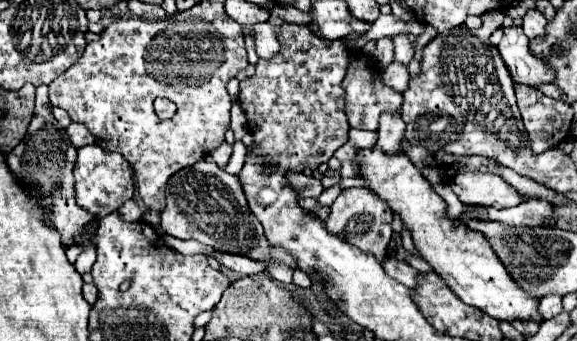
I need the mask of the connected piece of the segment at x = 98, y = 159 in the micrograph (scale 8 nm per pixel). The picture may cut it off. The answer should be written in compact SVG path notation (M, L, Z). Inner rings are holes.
M86 145L78 149L78 159L74 167L76 177L76 199L78 205L86 207L98 219L116 211L124 201L132 199L134 195L134 181L132 181L132 167L122 159L118 153L104 151L100 145ZM126 177L126 179L124 179Z

